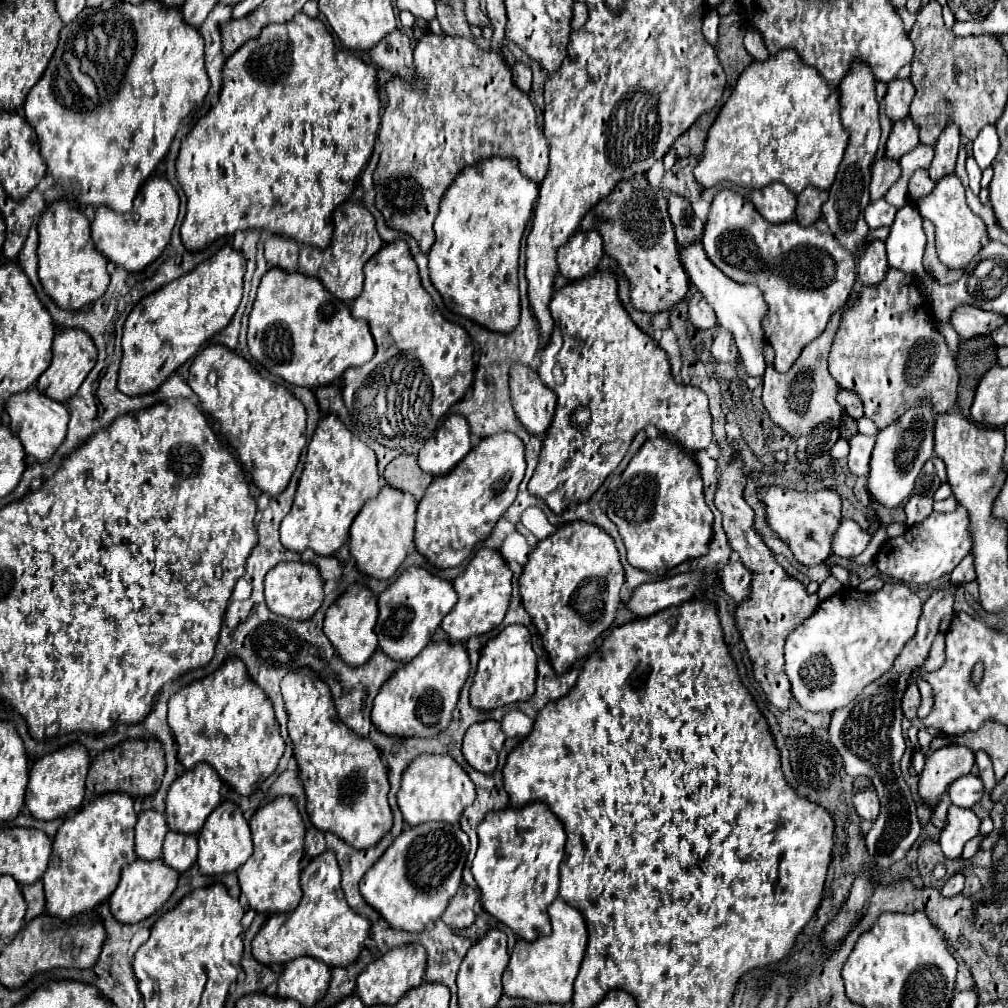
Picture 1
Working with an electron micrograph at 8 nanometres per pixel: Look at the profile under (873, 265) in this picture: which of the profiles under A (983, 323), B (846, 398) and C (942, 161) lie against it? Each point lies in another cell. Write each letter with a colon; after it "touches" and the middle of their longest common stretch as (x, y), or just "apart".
A: apart
B: apart
C: apart

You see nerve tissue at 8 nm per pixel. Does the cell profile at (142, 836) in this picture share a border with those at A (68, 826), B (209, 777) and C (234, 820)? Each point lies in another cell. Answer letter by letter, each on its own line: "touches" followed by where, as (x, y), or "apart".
A: touches (133, 837)
B: touches (166, 821)
C: apart

